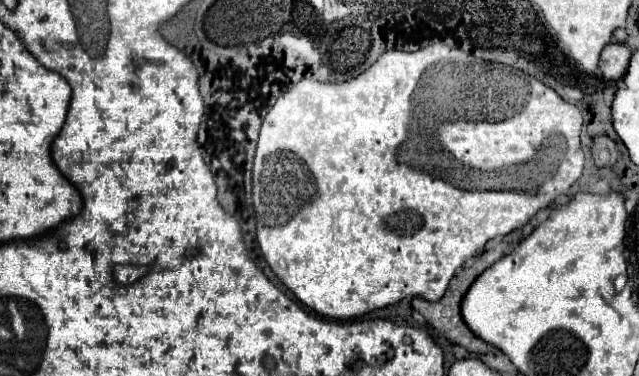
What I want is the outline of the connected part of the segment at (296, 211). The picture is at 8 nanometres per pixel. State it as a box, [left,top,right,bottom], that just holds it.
[252,42,584,320]

